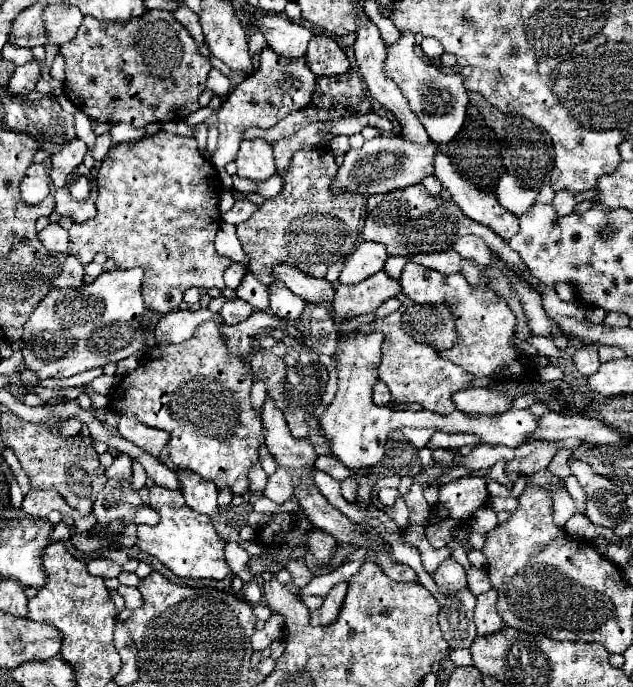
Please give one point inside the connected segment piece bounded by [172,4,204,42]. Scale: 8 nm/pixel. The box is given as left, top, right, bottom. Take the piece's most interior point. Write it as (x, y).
(187, 18)

